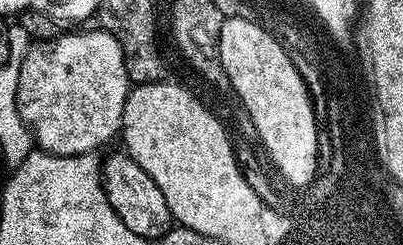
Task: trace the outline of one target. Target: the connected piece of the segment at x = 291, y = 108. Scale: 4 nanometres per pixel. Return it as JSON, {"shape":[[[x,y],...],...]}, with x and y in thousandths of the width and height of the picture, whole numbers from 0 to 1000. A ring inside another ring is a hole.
{"shape":[[[561,73],[551,102],[541,208],[548,220],[553,282],[561,286],[563,314],[571,318],[573,347],[581,351],[581,371],[598,404],[600,429],[620,465],[640,535],[640,559],[648,567],[648,596],[667,633],[675,678],[712,747],[757,747],[777,698],[779,465],[772,433],[759,416],[759,351],[752,322],[742,314],[732,265],[700,224],[697,196],[687,192],[655,127],[618,106],[618,94],[591,90],[573,73]]]}

